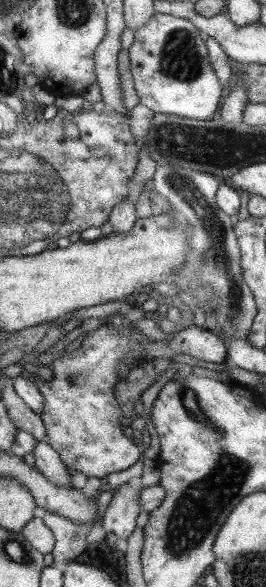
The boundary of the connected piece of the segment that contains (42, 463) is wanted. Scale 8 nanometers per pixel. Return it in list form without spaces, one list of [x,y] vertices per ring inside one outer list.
[[[38,440],[32,449],[33,465],[53,485],[68,485],[71,479],[58,453],[45,441]]]

